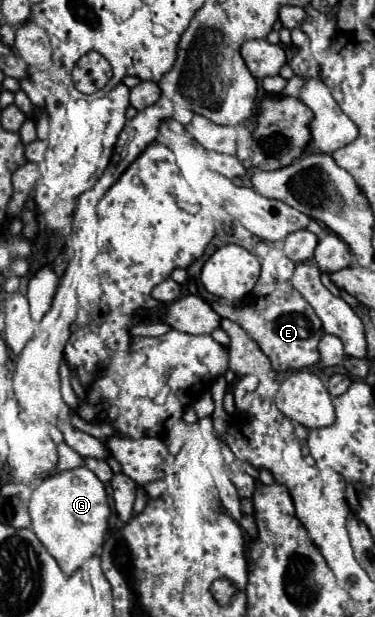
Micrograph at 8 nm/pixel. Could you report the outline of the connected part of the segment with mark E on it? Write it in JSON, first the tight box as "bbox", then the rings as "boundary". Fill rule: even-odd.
{"bbox":[210,283,322,371],"boundary":[[[280,283],[278,289],[266,297],[256,299],[256,303],[246,307],[234,307],[220,301],[210,301],[212,309],[222,317],[238,323],[262,349],[262,353],[270,359],[274,371],[298,371],[318,363],[318,341],[322,337],[322,323],[316,317],[314,309],[302,299],[302,295],[290,285]]]}

